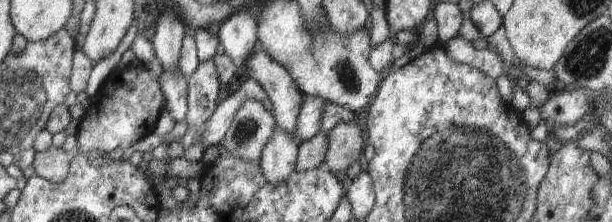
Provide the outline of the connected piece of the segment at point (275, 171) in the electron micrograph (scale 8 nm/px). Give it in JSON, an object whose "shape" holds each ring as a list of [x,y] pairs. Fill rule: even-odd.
{"shape":[[[276,126],[269,142],[263,147],[259,164],[267,182],[274,184],[271,188],[275,188],[276,184],[284,183],[289,178],[289,175],[296,170],[294,164],[297,162],[297,159],[298,145],[289,133],[282,131]]]}

